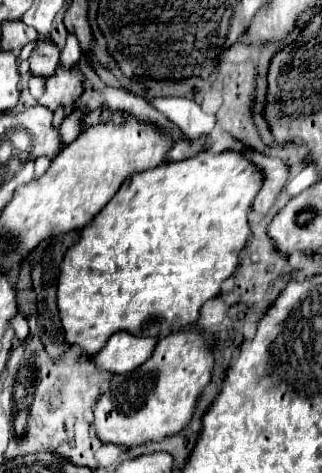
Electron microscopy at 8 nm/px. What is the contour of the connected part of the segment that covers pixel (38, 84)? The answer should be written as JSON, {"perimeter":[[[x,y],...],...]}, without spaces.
{"perimeter":[[[31,75],[29,80],[29,90],[32,96],[38,100],[45,90],[45,79],[42,77],[36,77],[35,75]]]}

